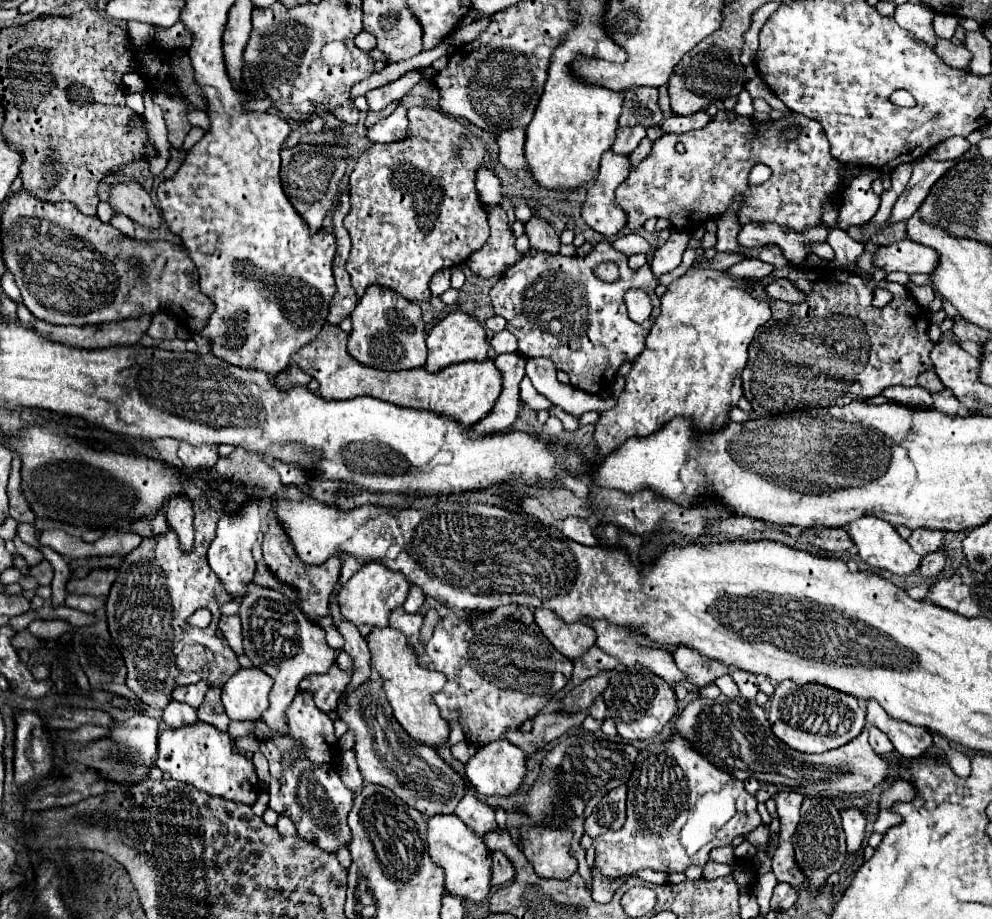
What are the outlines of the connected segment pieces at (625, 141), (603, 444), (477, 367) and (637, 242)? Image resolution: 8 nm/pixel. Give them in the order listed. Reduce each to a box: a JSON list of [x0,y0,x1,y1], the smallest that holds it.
[[613,126,645,156],[595,260,769,460],[291,322,501,426],[613,234,649,256]]

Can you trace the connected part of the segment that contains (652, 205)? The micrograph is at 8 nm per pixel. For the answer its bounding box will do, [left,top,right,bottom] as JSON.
[615,112,843,232]

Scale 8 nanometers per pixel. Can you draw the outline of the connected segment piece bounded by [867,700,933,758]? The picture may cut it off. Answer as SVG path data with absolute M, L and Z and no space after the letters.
M875 700L867 702L867 724L873 724L885 732L895 750L905 758L923 756L933 746L933 736L927 728L891 718L879 704L875 704Z

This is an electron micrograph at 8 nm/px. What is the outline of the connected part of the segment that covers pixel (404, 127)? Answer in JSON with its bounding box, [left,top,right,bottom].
[367,104,409,142]

